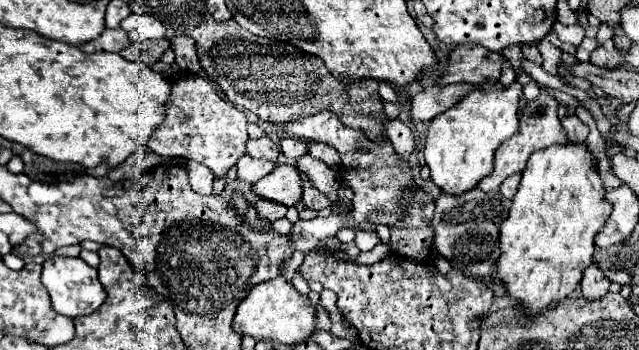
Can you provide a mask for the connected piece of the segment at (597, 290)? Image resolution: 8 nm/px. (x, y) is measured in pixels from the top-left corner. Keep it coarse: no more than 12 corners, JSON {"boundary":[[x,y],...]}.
{"boundary":[[592,263],[582,277],[582,295],[596,301],[608,293],[610,281]]}

